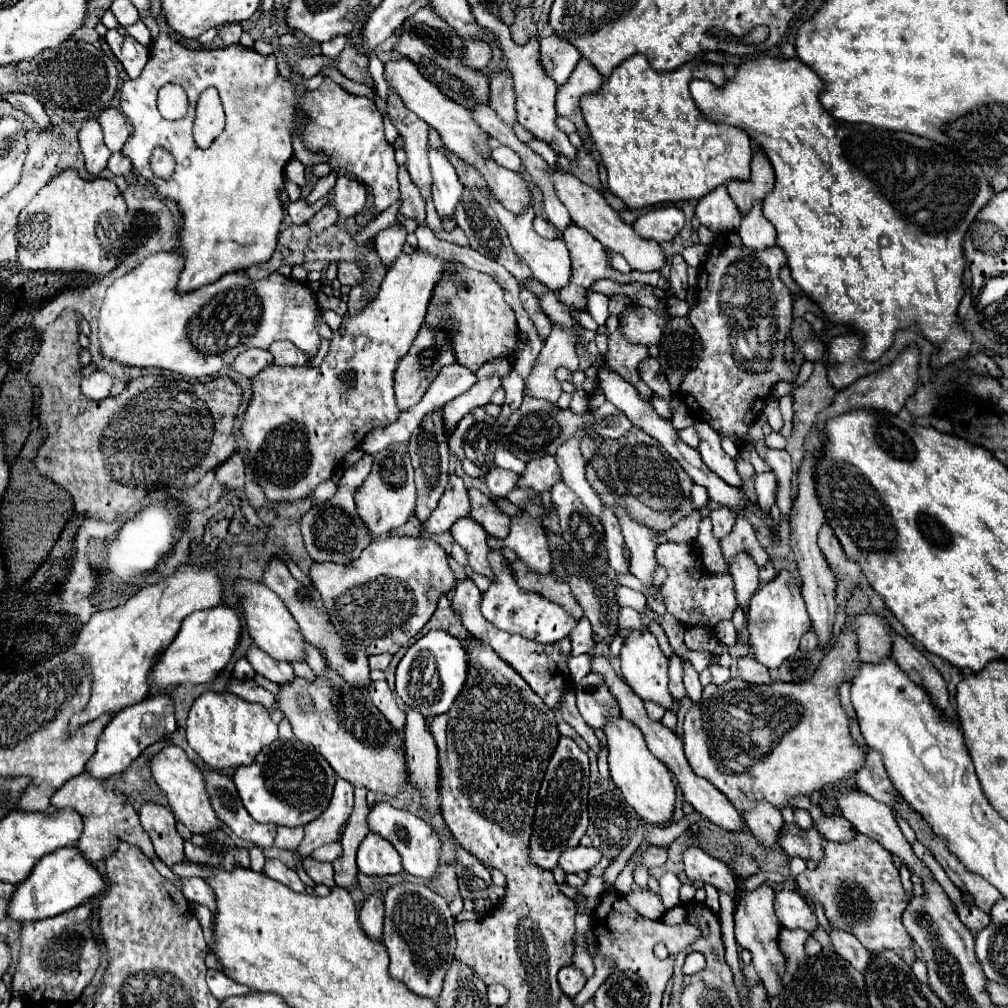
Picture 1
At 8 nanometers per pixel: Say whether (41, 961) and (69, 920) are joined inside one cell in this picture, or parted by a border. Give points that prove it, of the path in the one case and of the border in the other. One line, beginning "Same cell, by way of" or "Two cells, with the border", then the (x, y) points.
Same cell, by way of (58, 944)

